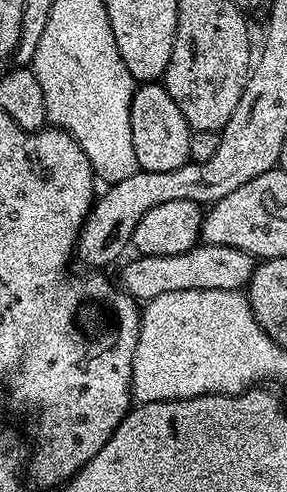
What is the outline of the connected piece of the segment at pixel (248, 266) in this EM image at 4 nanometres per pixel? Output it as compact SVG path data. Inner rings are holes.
M205 243L182 255L136 255L124 265L118 276L119 288L147 303L166 291L230 291L243 290L252 278L258 264L257 258L238 247L218 246Z

